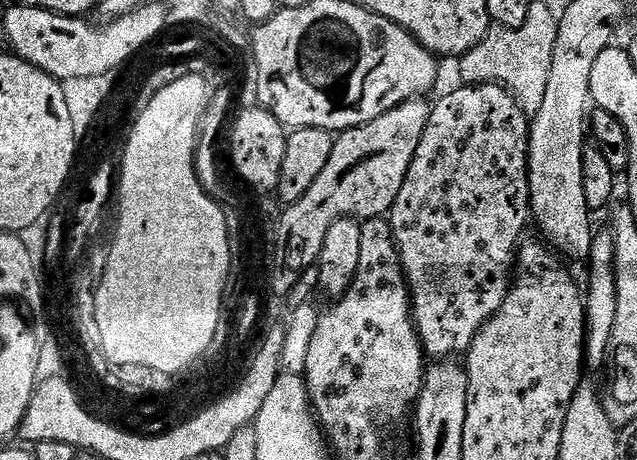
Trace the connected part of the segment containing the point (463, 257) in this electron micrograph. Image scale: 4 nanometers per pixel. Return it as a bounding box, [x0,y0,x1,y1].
[390,85,530,359]

